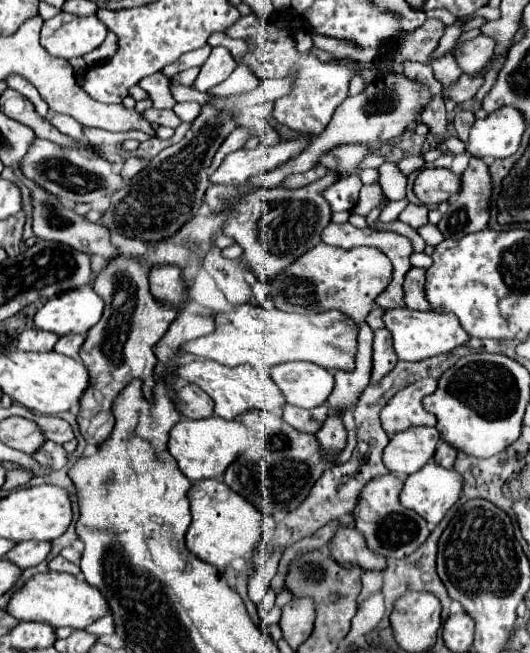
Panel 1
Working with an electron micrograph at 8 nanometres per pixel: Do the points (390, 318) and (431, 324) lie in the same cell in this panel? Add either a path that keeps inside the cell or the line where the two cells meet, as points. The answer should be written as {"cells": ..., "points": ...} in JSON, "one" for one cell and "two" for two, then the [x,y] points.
{"cells":"one","points":[[407,332]]}

